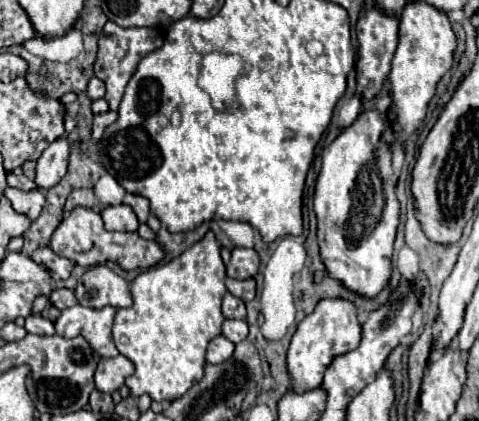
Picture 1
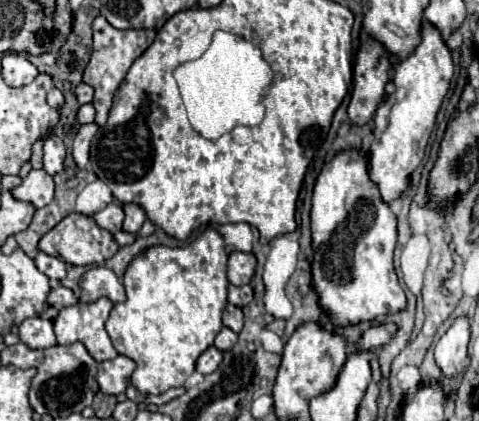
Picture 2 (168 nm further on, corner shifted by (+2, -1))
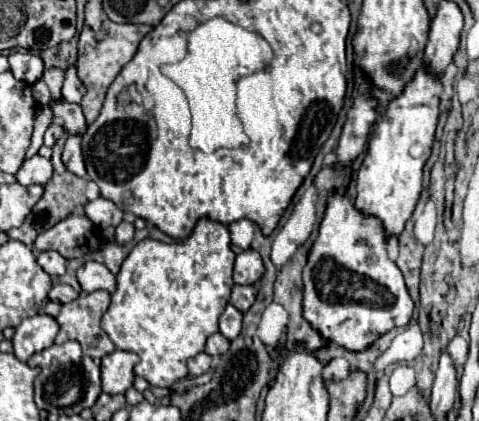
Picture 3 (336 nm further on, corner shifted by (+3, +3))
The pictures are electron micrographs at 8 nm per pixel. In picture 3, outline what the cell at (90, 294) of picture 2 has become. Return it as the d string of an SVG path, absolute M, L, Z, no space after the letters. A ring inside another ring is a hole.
M97 261L83 263L77 269L77 279L79 279L79 285L85 293L93 293L93 291L99 291L99 289L113 293L115 285L117 285L113 273L103 263L97 263Z

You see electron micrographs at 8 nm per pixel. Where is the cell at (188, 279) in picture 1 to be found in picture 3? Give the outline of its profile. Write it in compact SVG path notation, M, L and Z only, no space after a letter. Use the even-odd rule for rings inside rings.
M201 219L183 243L143 239L131 249L117 273L117 289L111 293L111 307L103 315L101 327L117 349L133 351L141 357L135 375L157 387L171 387L187 375L187 359L201 353L207 337L219 329L217 319L229 303L233 289L233 263L235 253L231 249L229 227L211 219Z

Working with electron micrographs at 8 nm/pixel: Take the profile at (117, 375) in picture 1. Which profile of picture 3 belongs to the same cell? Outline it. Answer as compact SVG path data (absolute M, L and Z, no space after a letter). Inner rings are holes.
M115 349L111 355L105 355L101 359L101 379L103 379L103 391L109 395L125 393L129 387L133 387L133 367L137 365L139 357L129 351Z

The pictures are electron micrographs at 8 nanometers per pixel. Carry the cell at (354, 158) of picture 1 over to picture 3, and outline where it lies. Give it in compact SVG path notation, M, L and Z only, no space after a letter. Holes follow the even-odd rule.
M345 193L329 197L325 217L319 227L319 235L309 251L309 261L303 269L303 317L305 321L325 337L349 351L365 351L383 333L403 327L411 321L413 299L405 287L399 267L387 257L387 237L379 219L365 217L349 201Z

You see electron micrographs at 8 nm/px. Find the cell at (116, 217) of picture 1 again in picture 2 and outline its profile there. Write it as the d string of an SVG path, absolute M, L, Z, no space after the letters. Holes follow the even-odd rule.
M108 205L106 209L102 209L102 211L98 211L98 213L94 215L94 221L96 221L102 229L106 229L106 231L110 231L110 233L116 233L116 231L122 229L124 211L122 211L120 205Z

